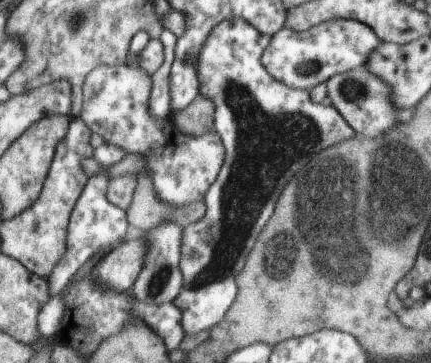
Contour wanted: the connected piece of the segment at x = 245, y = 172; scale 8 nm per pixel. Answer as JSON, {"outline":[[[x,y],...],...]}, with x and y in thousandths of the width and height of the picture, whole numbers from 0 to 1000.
{"outline":[[[557,50],[517,55],[476,110],[457,160],[464,262],[494,281],[497,358],[520,388],[527,438],[508,490],[476,537],[478,587],[462,612],[427,628],[420,672],[420,760],[427,799],[399,835],[420,851],[429,920],[455,923],[503,893],[550,815],[550,755],[564,744],[575,700],[640,579],[643,551],[680,490],[696,479],[745,416],[789,391],[831,380],[828,364],[770,287],[731,287],[715,248],[684,248],[638,220],[610,174],[610,149],[631,99],[606,91]]]}

